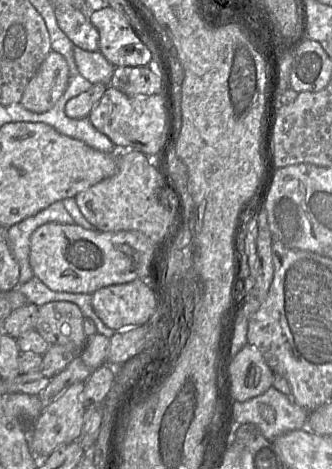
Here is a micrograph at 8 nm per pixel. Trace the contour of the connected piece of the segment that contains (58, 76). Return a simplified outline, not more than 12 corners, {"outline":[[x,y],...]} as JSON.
{"outline":[[51,50],[20,103],[51,110],[66,91],[65,58]]}

